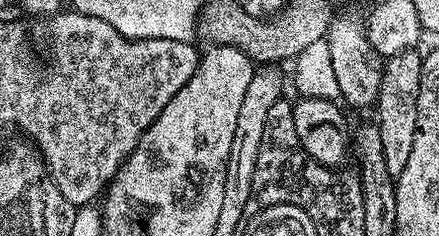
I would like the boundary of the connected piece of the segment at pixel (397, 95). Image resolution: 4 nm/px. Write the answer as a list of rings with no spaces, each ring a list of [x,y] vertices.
[[[416,49],[404,50],[385,59],[383,84],[379,84],[379,96],[375,107],[375,121],[383,140],[383,156],[387,172],[397,179],[411,157],[411,147],[415,141],[415,119],[419,117],[419,76],[422,55]]]

